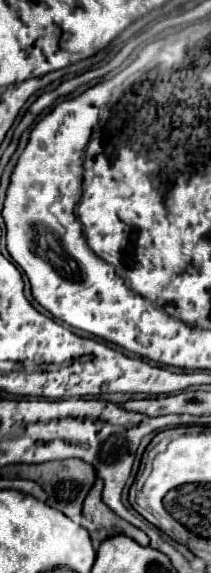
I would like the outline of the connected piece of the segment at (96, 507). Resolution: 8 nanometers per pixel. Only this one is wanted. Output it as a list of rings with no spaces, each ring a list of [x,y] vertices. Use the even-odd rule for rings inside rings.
[[[96,479],[96,483],[92,485],[86,501],[84,501],[84,521],[82,527],[88,529],[92,539],[104,541],[112,535],[128,535],[130,539],[134,539],[140,545],[148,545],[150,539],[144,531],[140,531],[138,527],[126,523],[122,517],[114,515],[114,511],[110,511],[110,507],[104,505],[102,501],[102,479]]]

